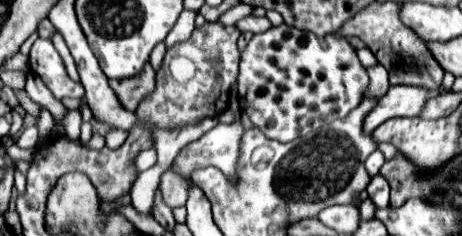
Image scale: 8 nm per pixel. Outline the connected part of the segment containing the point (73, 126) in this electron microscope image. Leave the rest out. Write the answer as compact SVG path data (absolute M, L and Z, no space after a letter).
M70 111L64 121L62 121L62 127L66 129L66 135L70 139L78 139L80 137L80 125L82 125L82 115L80 111Z

